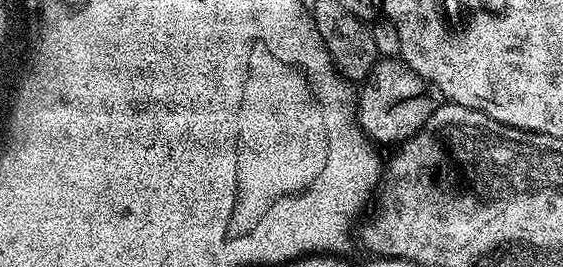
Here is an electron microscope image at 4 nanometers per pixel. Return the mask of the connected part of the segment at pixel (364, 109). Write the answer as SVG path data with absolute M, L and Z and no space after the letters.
M380 58L357 90L359 126L376 144L402 144L426 124L441 104L441 95L432 82L426 82L399 58Z

